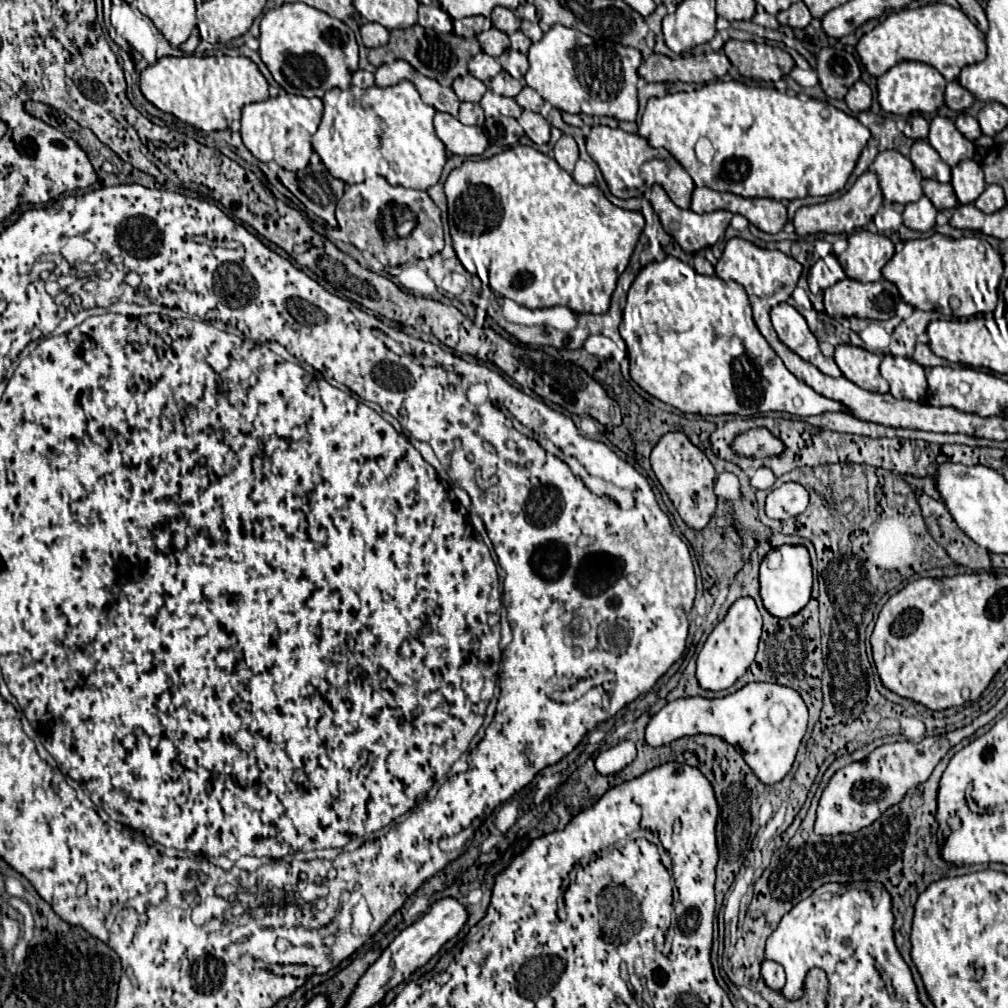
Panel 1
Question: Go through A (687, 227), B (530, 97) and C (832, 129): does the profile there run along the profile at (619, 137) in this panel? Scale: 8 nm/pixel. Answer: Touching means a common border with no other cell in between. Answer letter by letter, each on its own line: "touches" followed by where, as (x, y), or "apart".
A: touches (668, 196)
B: apart
C: touches (670, 155)

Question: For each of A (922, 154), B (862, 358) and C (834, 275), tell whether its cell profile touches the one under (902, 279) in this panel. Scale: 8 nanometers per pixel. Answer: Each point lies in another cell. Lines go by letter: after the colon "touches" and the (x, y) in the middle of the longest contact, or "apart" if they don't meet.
A: apart
B: apart
C: apart

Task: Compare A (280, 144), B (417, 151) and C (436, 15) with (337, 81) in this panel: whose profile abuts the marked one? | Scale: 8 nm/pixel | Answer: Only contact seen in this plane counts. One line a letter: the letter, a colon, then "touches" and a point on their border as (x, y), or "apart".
A: touches (301, 95)
B: touches (335, 87)
C: apart

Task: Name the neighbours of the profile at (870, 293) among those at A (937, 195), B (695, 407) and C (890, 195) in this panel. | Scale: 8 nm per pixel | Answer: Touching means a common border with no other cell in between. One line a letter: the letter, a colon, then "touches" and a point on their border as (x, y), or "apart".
A: apart
B: apart
C: apart

